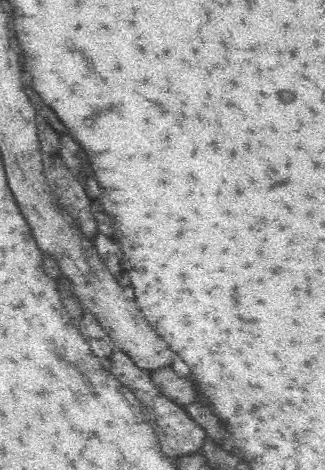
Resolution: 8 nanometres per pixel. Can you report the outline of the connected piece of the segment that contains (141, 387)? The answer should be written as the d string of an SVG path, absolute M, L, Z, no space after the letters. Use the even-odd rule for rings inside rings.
M112 352L108 356L108 362L108 372L128 387L141 402L150 402L158 396L158 387L152 381L150 373L140 370L125 352Z

